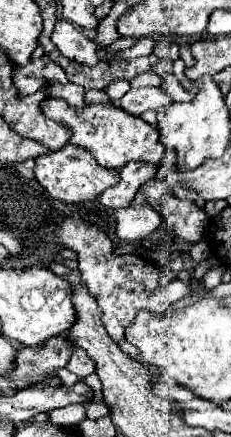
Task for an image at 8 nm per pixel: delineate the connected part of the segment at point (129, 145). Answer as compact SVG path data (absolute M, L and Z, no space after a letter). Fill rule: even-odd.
M54 97L44 99L40 107L48 119L56 119L72 131L70 143L88 149L94 155L94 159L106 169L122 169L130 161L148 161L158 165L164 157L164 145L160 141L158 129L154 129L140 117L126 113L120 107L84 105L82 109L74 109L64 99L54 99Z

